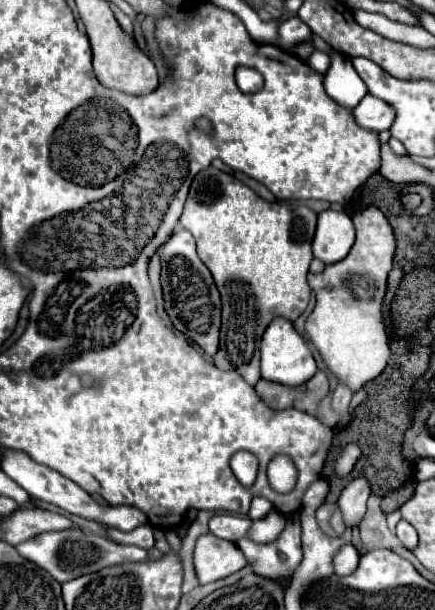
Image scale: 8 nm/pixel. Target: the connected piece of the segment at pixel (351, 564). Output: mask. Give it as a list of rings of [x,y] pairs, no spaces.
[[[351,544],[343,546],[337,554],[335,554],[335,574],[337,576],[347,576],[354,572],[358,566],[360,554]]]

